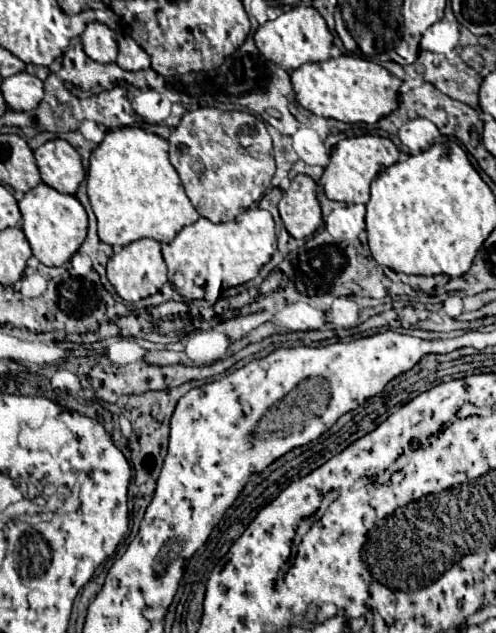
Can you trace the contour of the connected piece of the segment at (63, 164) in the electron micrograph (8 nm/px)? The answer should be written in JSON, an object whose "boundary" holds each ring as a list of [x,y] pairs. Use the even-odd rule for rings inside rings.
{"boundary":[[[63,139],[47,141],[35,149],[35,161],[43,183],[57,189],[59,193],[73,195],[79,183],[85,179],[85,169],[81,165],[79,153]]]}

